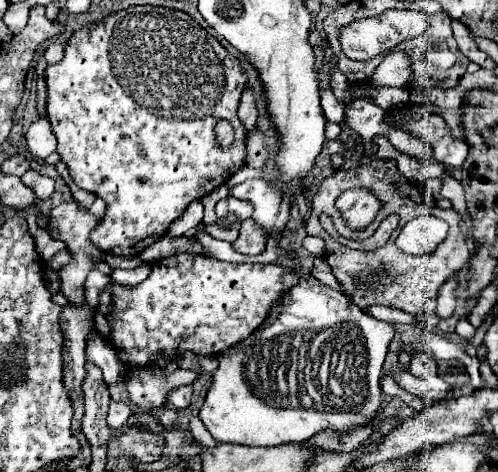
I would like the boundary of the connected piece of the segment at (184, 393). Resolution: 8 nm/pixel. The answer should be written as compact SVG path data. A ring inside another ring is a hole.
M192 386L176 388L168 396L168 404L174 404L178 410L182 410L182 408L186 408L190 404L190 396L192 396Z

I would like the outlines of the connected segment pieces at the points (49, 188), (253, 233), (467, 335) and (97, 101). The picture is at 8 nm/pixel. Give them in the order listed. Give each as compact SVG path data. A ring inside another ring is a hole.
M28 170L22 176L22 182L38 196L38 200L48 200L52 196L52 192L54 192L54 180L48 178L48 176L40 176L34 170Z
M246 220L240 226L240 236L238 240L232 244L232 248L240 254L262 254L266 248L266 236L264 232L260 232L260 228L256 228L256 224L252 224L252 220Z
M460 318L460 320L458 320L456 334L458 334L464 342L470 342L470 340L472 340L472 336L474 336L474 332L476 332L476 328L474 328L466 318Z
M130 6L74 32L64 50L64 60L46 68L46 84L46 112L58 138L60 160L66 162L70 176L80 188L106 202L106 214L100 218L96 230L90 232L92 244L102 252L130 258L138 256L154 244L148 242L150 238L160 240L168 232L170 224L184 214L192 200L210 194L244 166L246 132L236 110L242 86L246 86L246 74L240 62L186 12L162 6ZM136 46L146 46L156 52L154 56L144 56L144 72L136 68ZM218 120L228 120L234 128L236 140L228 148L218 146Z

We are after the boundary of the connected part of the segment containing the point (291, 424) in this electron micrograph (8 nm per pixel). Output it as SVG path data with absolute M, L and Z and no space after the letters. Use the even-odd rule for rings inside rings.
M296 264L296 266L292 266L292 270L294 270L294 274L296 274L296 276L298 276L298 278L300 278L300 280L298 280L298 284L296 284L296 286L292 286L292 288L290 288L290 290L288 290L288 292L284 292L284 294L282 294L282 296L280 296L280 300L278 300L278 306L280 306L280 314L278 314L278 318L276 318L276 322L272 322L272 323L267 323L267 322L265 322L265 321L266 321L266 320L267 320L267 318L266 318L266 319L265 319L265 320L264 320L264 322L263 322L263 323L262 323L262 324L261 324L261 325L260 325L260 326L259 326L259 328L258 328L258 329L257 329L257 330L256 330L256 340L246 340L246 342L240 342L240 344L236 344L236 346L232 346L232 348L230 348L230 350L226 350L226 352L222 352L222 354L220 354L220 356L218 356L218 362L220 362L220 366L218 366L218 370L216 370L216 374L214 374L214 382L212 382L212 388L210 388L210 390L208 390L208 396L206 396L206 400L204 400L204 406L202 406L202 410L200 410L200 420L202 420L202 422L204 422L204 426L206 426L206 428L208 428L208 432L210 432L210 434L212 434L212 436L214 436L214 440L216 440L216 442L232 442L232 444L246 444L246 446L280 446L280 444L300 444L300 442L306 442L306 440L310 440L310 438L312 438L312 436L314 436L314 434L318 434L318 432L322 432L322 430L334 430L334 432L342 432L342 434L346 434L346 432L350 432L350 430L354 430L354 428L362 428L362 426L368 426L368 424L374 424L374 422L378 422L378 412L380 412L380 410L382 410L382 390L380 390L380 376L382 376L382 362L384 362L384 358L386 358L386 354L388 354L388 344L390 344L390 340L392 340L392 336L394 336L394 324L390 324L390 322L382 322L382 320L376 320L376 318L372 318L372 316L370 316L370 314L366 314L366 312L362 312L362 310L360 310L360 308L354 308L354 304L352 304L352 302L350 302L350 300L348 300L348 298L346 298L346 296L344 296L344 294L342 294L342 292L338 292L338 290L332 290L332 288L328 288L328 286L324 286L324 284L322 284L322 282L318 282L318 280L310 280L310 278L312 278L312 274L304 274L304 270L302 270L302 266L300 266L300 264Z

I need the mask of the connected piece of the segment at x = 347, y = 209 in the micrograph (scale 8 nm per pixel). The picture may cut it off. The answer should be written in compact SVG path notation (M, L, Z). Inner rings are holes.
M352 188L336 198L336 208L350 230L364 230L376 218L382 202L366 188Z

